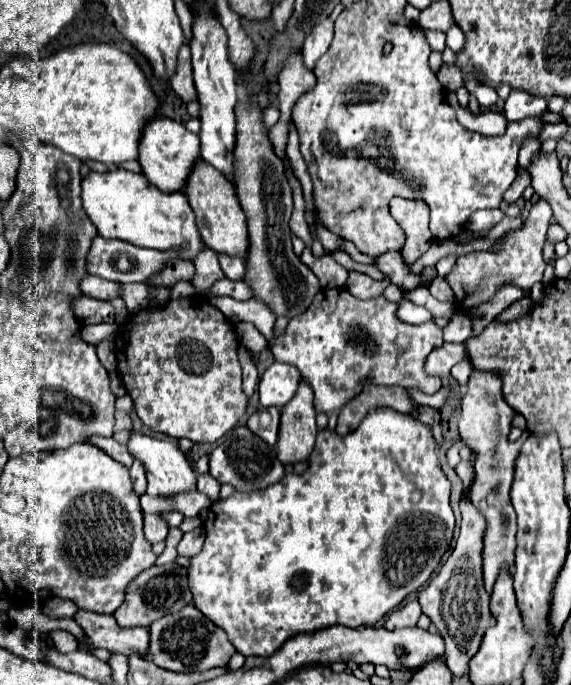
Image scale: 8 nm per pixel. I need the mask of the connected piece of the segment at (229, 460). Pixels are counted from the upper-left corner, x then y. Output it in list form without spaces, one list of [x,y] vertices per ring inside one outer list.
[[[236,426],[228,436],[222,438],[222,442],[210,452],[210,474],[220,484],[232,484],[240,492],[254,492],[268,488],[276,480],[282,480],[284,476],[284,464],[280,464],[268,444],[260,440],[256,434],[252,434],[246,426]]]

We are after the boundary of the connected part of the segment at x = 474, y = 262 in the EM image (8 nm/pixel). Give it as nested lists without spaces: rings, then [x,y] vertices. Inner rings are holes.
[[[538,200],[520,230],[508,232],[506,238],[500,242],[500,252],[470,252],[460,256],[446,276],[446,282],[454,290],[456,308],[462,312],[470,312],[482,302],[488,302],[504,282],[518,284],[524,292],[528,292],[536,282],[542,282],[544,276],[544,260],[542,260],[542,246],[546,240],[546,230],[552,218],[552,208],[546,200]]]

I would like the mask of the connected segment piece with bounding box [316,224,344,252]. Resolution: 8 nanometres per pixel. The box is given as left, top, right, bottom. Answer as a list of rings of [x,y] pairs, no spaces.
[[[316,224],[316,234],[318,234],[318,238],[320,238],[320,242],[322,242],[322,246],[324,246],[324,250],[326,250],[326,252],[336,252],[336,250],[344,250],[344,246],[342,246],[342,240],[340,240],[340,236],[332,234],[332,232],[330,232],[330,230],[326,230],[324,226]]]

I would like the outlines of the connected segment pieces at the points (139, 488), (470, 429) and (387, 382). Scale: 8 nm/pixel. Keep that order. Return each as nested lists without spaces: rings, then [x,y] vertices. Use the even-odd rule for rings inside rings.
[[[134,460],[134,464],[130,466],[130,478],[132,478],[132,484],[134,484],[134,492],[138,496],[142,496],[146,492],[146,474],[144,474],[144,468],[138,460]]]
[[[474,370],[468,380],[466,394],[462,396],[462,416],[458,428],[462,440],[476,452],[476,484],[472,486],[472,504],[488,520],[488,530],[484,536],[484,586],[488,592],[492,592],[502,564],[514,562],[516,550],[516,512],[510,502],[510,486],[514,478],[514,462],[524,438],[516,442],[508,440],[514,414],[516,412],[506,404],[502,396],[500,378],[492,372]]]
[[[346,288],[320,290],[308,310],[302,316],[294,316],[282,334],[274,334],[276,316],[258,298],[238,302],[230,296],[216,296],[210,298],[210,304],[218,308],[228,320],[232,320],[232,324],[250,322],[262,334],[264,332],[276,360],[294,364],[302,372],[304,380],[314,388],[316,412],[330,414],[340,410],[362,392],[364,384],[370,382],[376,386],[418,388],[424,394],[434,394],[444,384],[440,376],[430,376],[424,370],[424,360],[428,358],[428,354],[444,344],[442,328],[438,328],[434,320],[418,326],[400,322],[396,318],[398,306],[384,300],[382,296],[378,296],[378,300],[358,300],[350,296]],[[360,358],[374,364],[374,368],[364,378],[358,374]]]

